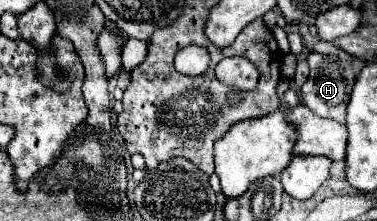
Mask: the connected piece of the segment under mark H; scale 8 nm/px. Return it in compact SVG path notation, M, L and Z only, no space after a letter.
M309 53L307 63L311 73L307 83L301 87L301 103L307 105L319 117L329 117L339 123L345 123L345 109L357 77L355 67L351 65L351 61L343 61L335 55L319 55L319 53Z

